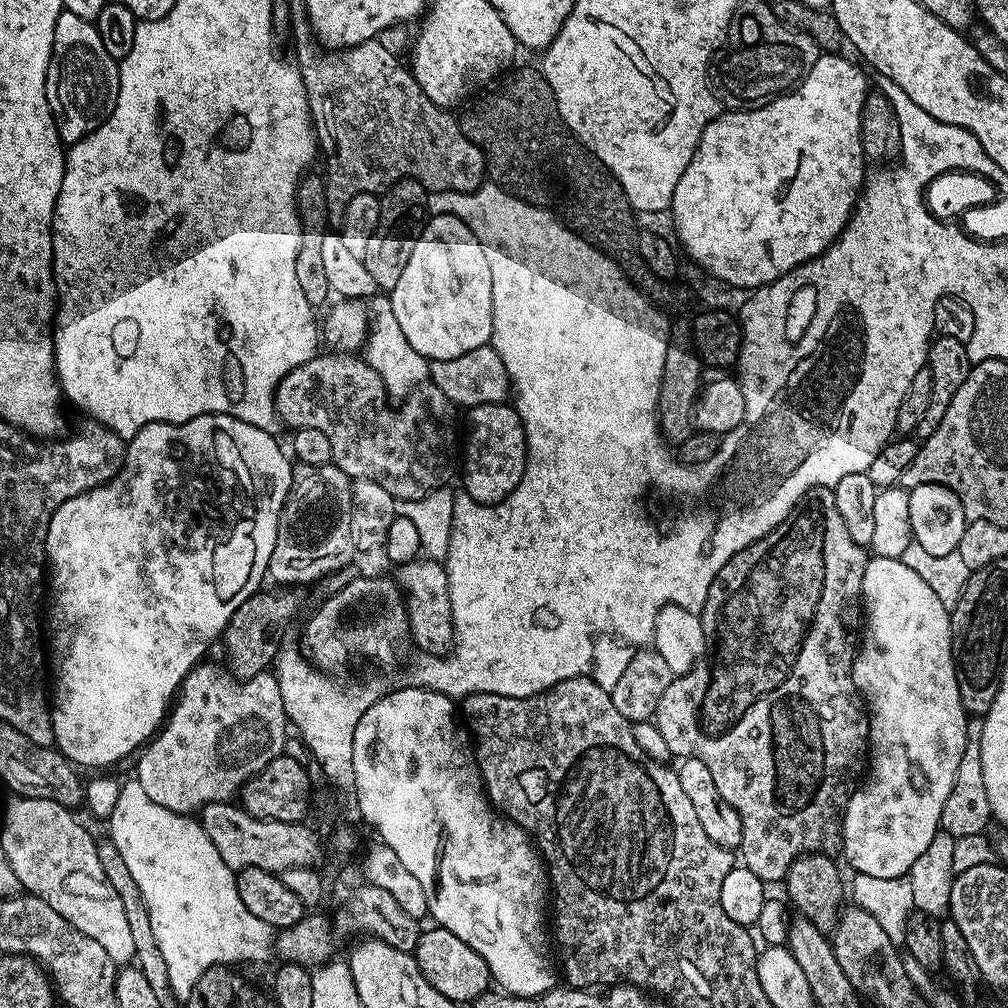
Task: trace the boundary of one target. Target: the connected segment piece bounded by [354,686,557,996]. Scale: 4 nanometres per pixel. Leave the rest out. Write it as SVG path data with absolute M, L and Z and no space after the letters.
M401 686L397 692L385 691L380 699L375 700L362 714L362 722L358 722L358 730L354 730L354 789L355 807L359 815L364 816L368 824L377 832L379 839L398 854L398 859L418 882L422 882L422 890L426 890L426 902L428 903L428 916L431 917L439 927L450 930L450 934L458 934L466 946L478 950L490 970L493 981L509 996L541 996L543 992L549 992L557 983L552 968L548 965L548 944L550 948L550 936L544 933L544 907L550 904L550 881L546 871L546 865L532 839L523 828L519 828L513 820L496 811L492 807L492 801L488 799L484 791L484 780L480 776L480 767L476 765L473 755L474 748L470 743L470 736L462 727L458 719L458 708L454 705L453 697L432 692L428 688L410 688Z

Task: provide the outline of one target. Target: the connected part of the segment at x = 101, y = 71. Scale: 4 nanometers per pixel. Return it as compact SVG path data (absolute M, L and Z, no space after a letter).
M67 10L54 22L52 57L46 74L46 98L60 139L71 146L90 134L114 110L120 85L118 61L106 52L93 21Z

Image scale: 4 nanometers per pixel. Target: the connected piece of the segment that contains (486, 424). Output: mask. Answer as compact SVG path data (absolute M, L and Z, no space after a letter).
M511 403L479 404L468 416L468 445L462 448L463 491L479 504L497 504L518 486L528 461L524 427Z

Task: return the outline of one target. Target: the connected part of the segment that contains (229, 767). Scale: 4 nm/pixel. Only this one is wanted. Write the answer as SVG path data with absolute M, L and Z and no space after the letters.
M201 662L189 672L188 677L184 679L180 685L180 691L175 697L174 703L171 705L170 711L156 735L144 745L139 753L140 761L136 764L136 772L134 779L142 786L142 790L146 790L146 795L153 802L158 802L158 806L166 806L166 810L174 810L185 814L199 813L200 809L208 804L223 804L231 801L233 797L239 793L244 787L245 782L250 778L254 778L266 766L270 766L270 762L274 762L274 758L285 755L286 748L284 743L288 740L288 732L290 733L290 721L288 712L284 708L284 699L282 698L282 690L278 686L275 675L271 671L258 674L249 680L238 680L223 663L208 664L209 662Z

